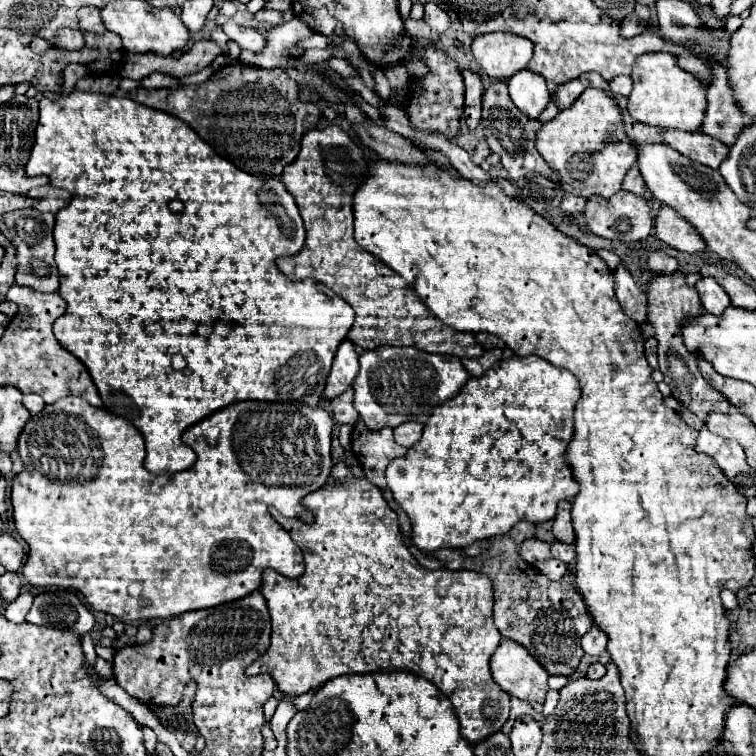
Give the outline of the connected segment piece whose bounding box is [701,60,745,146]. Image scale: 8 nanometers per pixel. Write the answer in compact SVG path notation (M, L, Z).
M713 60L711 72L713 72L713 80L707 86L709 104L701 130L705 134L711 134L713 138L719 138L725 146L731 146L737 140L737 134L741 132L745 122L735 106L731 88L727 84L727 70L723 68L723 64Z

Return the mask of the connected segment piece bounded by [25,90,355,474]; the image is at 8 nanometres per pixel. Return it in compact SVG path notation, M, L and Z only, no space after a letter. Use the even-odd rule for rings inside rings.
M73 90L57 102L51 102L49 98L39 100L39 126L35 130L35 144L31 148L25 172L27 176L45 174L49 176L51 186L65 188L73 196L69 206L57 212L57 222L53 229L55 262L61 276L59 296L67 302L65 314L53 324L55 338L87 366L103 400L103 408L115 416L125 418L141 432L147 448L145 468L149 472L175 474L191 468L197 456L189 446L181 442L183 430L229 404L241 400L269 400L295 406L319 406L335 352L347 336L355 314L341 296L327 296L325 292L321 292L317 280L293 282L277 268L275 260L279 256L293 256L305 246L305 228L301 214L293 196L287 192L279 178L261 178L239 170L235 164L221 158L185 122L167 112L143 106L123 96L79 90ZM173 356L183 356L187 360L187 366L183 370L173 370Z

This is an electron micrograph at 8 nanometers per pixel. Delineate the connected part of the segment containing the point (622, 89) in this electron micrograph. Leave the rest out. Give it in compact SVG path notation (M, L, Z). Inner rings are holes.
M615 76L613 80L609 80L609 92L629 96L631 94L631 78L629 76Z

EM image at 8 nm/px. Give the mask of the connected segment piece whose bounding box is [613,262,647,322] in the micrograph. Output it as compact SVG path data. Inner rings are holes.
M623 262L613 270L613 274L615 294L619 298L619 304L623 306L623 312L629 318L635 318L635 322L647 322L647 294L635 284Z

